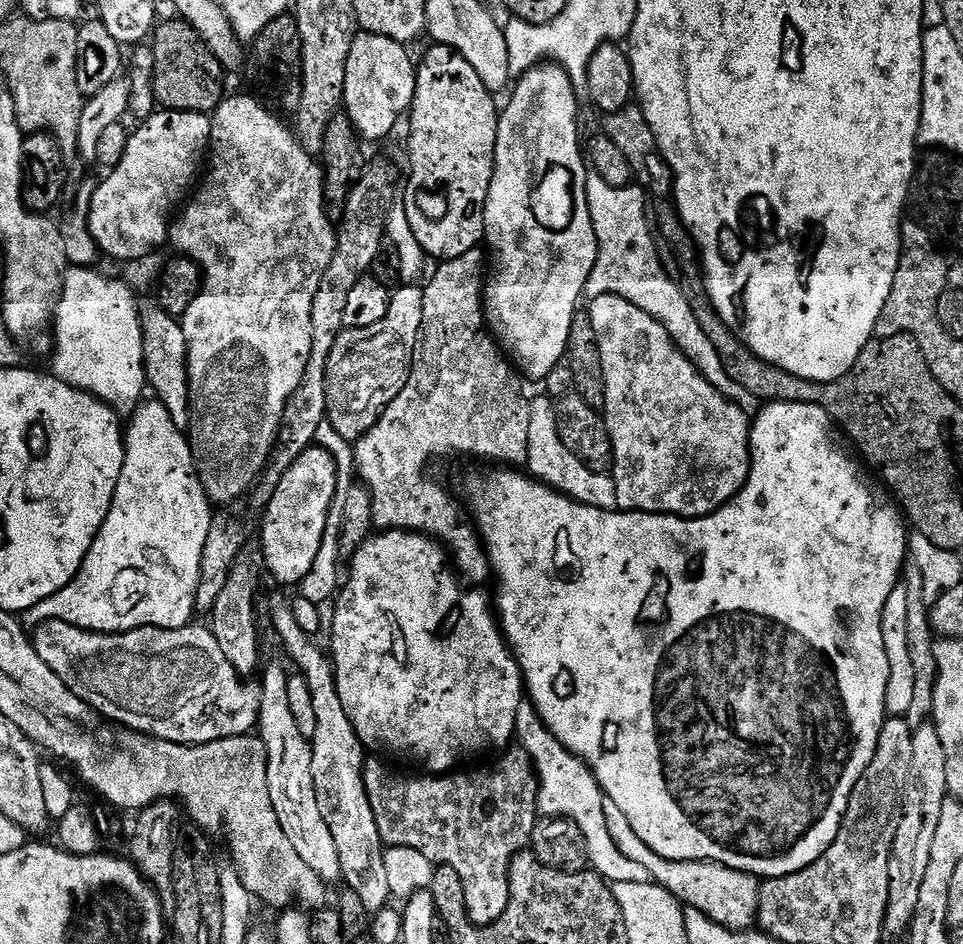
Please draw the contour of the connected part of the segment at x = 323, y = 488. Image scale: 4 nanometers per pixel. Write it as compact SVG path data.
M307 448L282 474L268 507L263 509L264 525L260 528L260 544L264 547L264 564L280 584L299 586L309 574L327 532L327 515L334 501L338 474L334 458L327 450Z

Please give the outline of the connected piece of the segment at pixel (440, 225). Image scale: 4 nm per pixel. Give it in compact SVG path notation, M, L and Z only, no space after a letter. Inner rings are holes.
M433 43L432 49L424 56L424 61L419 61L416 69L416 93L412 99L410 109L410 119L408 124L408 156L412 159L412 177L408 180L408 200L403 201L406 218L410 220L410 227L413 230L414 237L421 243L422 250L436 262L445 260L453 260L462 254L466 254L470 250L481 247L484 240L484 207L486 206L486 198L490 190L490 182L492 175L496 169L496 139L498 138L498 104L494 101L493 93L488 91L487 86L482 82L482 78L478 78L478 73L474 70L474 66L470 66L470 62L466 62L466 58L462 58L450 46L445 44Z

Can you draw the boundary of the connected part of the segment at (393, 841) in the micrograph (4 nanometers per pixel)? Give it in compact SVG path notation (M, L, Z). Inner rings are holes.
M512 746L501 756L504 757L497 764L492 764L489 768L480 768L477 772L470 773L469 776L464 773L464 770L456 770L451 774L416 774L420 776L403 776L402 773L395 772L392 768L387 768L382 761L372 759L369 759L364 766L366 794L369 795L370 806L373 807L374 819L378 826L378 834L381 835L384 844L390 848L418 850L418 854L426 854L426 858L430 858L430 862L434 866L454 870L454 874L458 874L458 878L462 882L462 890L466 898L470 922L477 926L498 922L498 918L502 918L502 914L506 914L506 906L510 902L510 882L508 881L508 875L510 874L512 859L531 845L532 831L538 819L536 804L538 802L540 781L536 779L536 767L532 764L530 754L524 748Z

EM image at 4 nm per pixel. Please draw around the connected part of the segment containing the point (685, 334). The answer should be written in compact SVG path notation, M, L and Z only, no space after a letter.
M595 174L588 177L588 205L590 218L594 222L596 235L596 261L594 270L590 270L588 281L584 287L583 299L591 302L603 296L621 296L626 302L634 302L638 310L646 310L650 318L654 318L670 334L670 338L684 351L686 358L695 364L699 372L718 389L727 400L733 400L739 408L752 414L757 411L758 401L750 390L738 386L730 374L726 374L726 366L722 366L722 358L714 351L714 345L702 326L698 326L698 318L694 318L694 310L690 310L690 302L686 302L686 294L678 290L678 282L670 278L660 260L660 249L654 235L650 219L650 204L643 187L629 186L615 188Z

